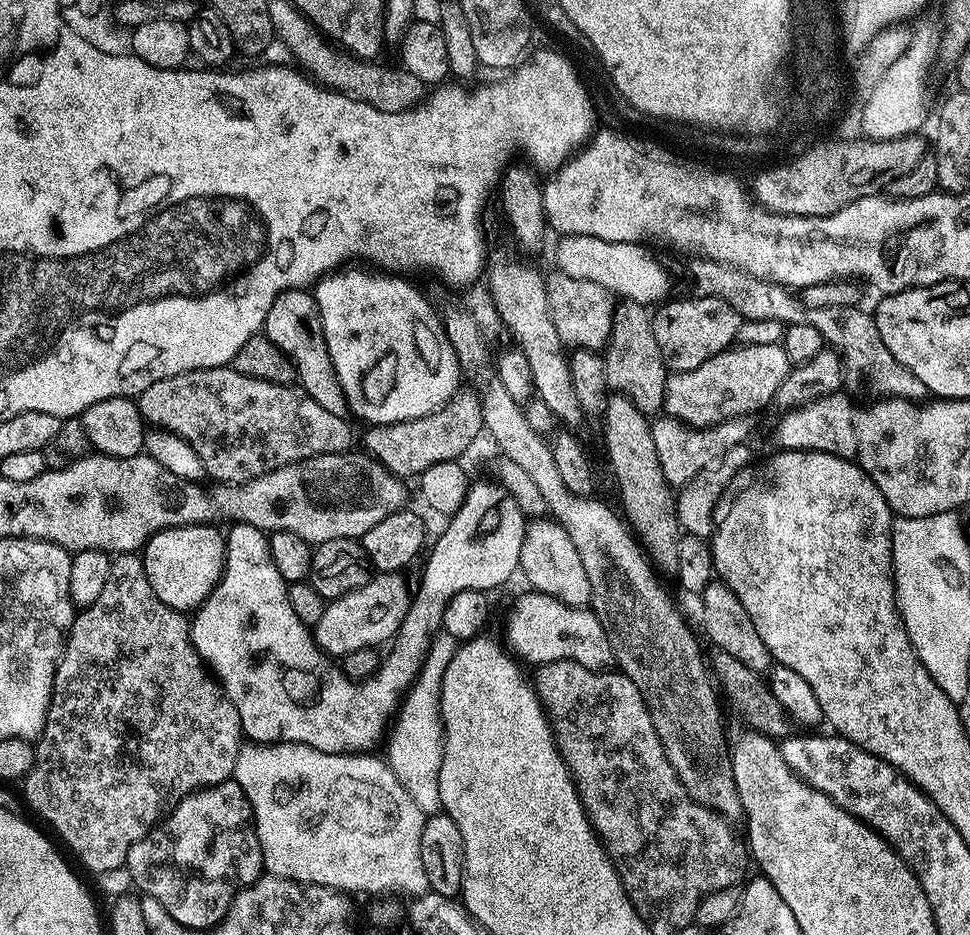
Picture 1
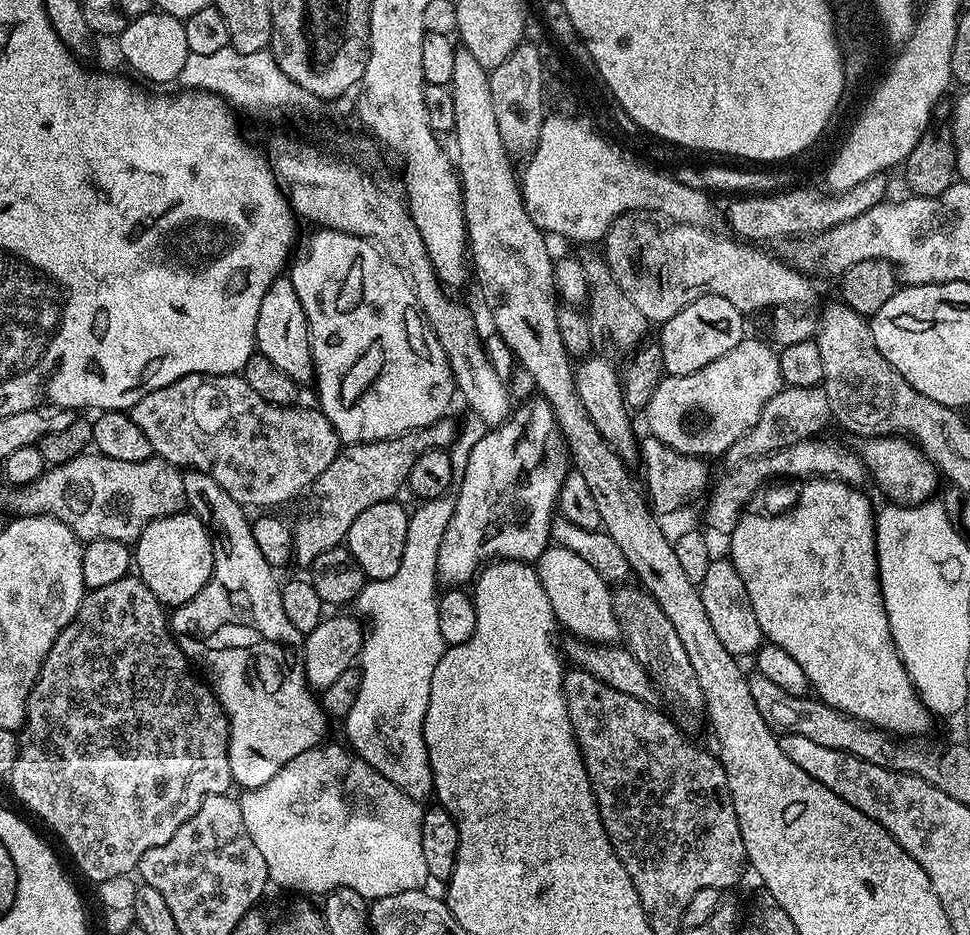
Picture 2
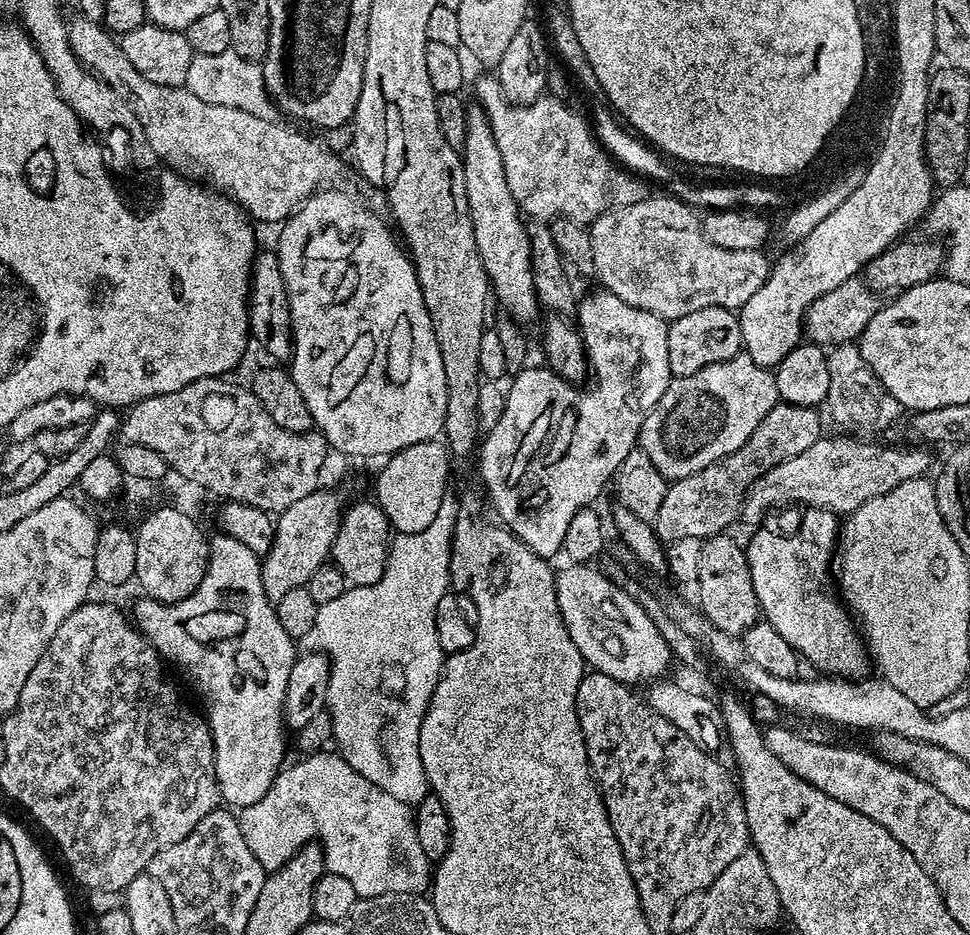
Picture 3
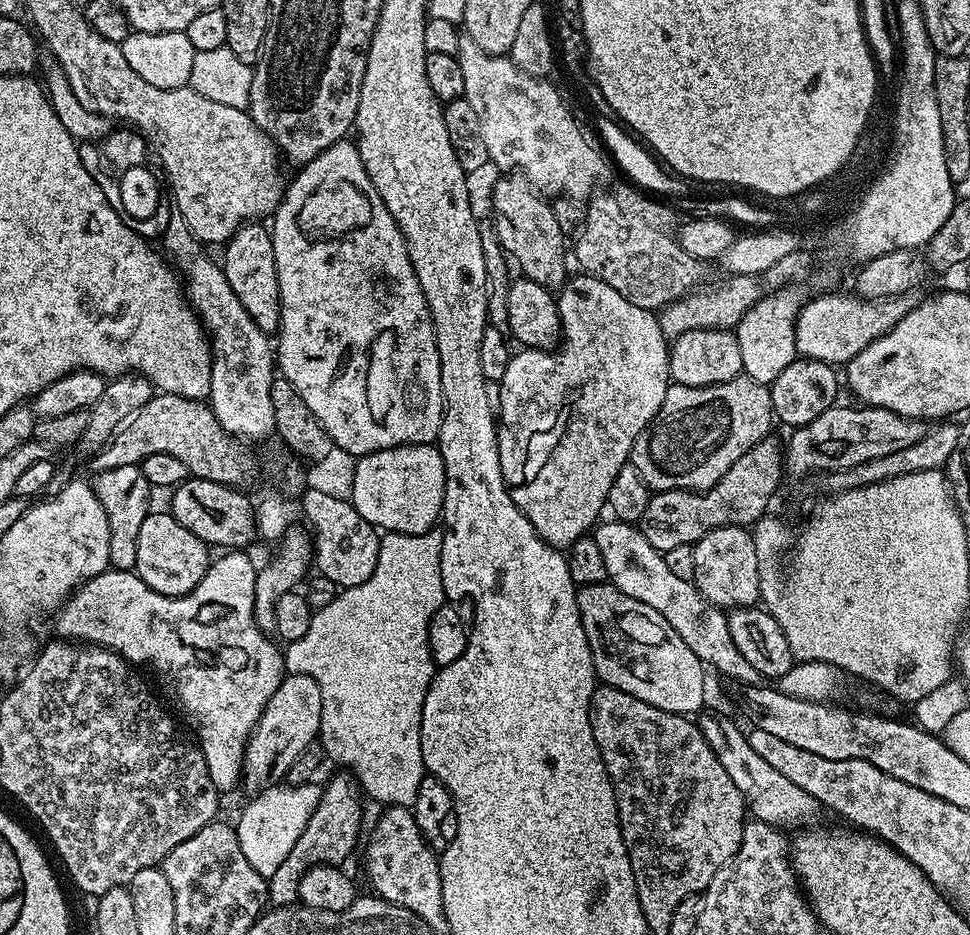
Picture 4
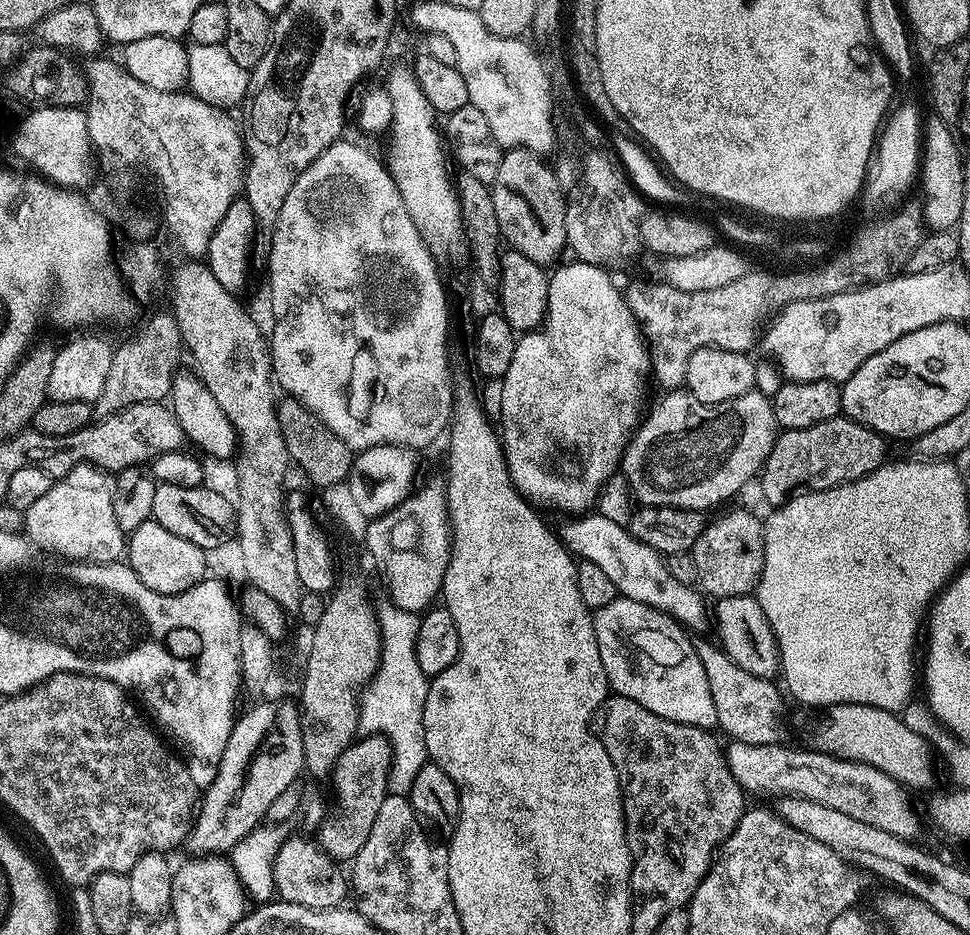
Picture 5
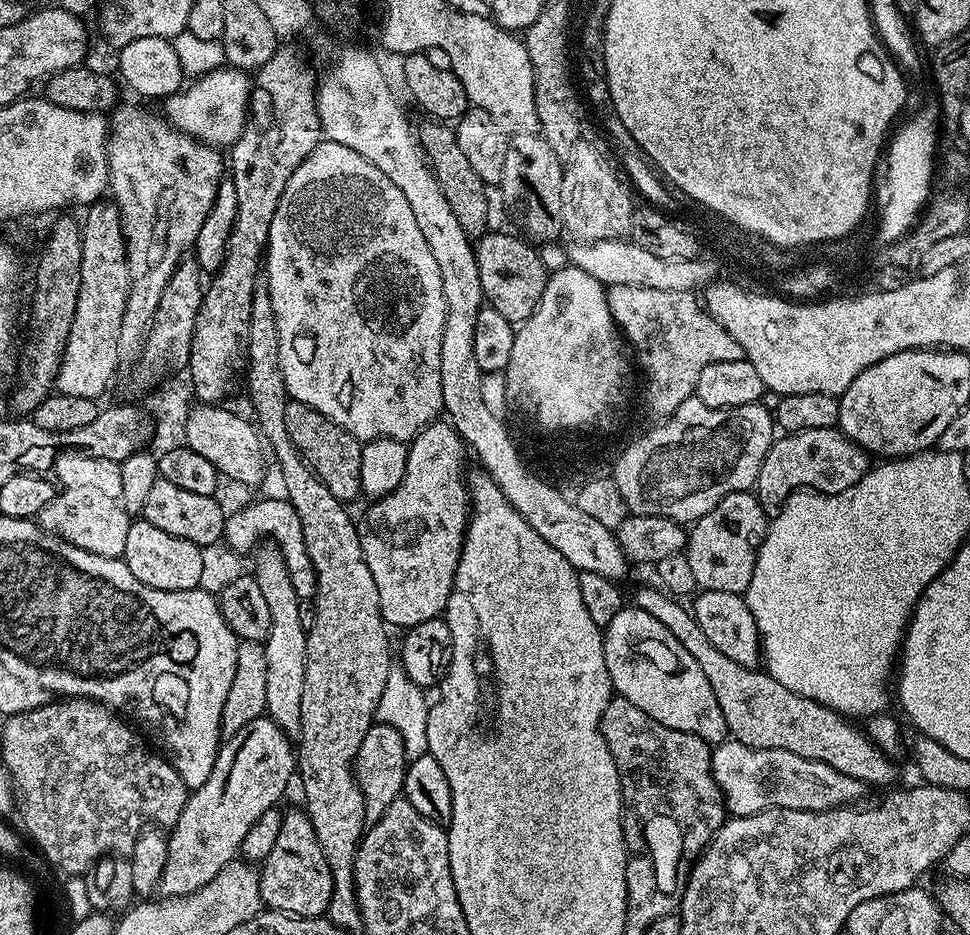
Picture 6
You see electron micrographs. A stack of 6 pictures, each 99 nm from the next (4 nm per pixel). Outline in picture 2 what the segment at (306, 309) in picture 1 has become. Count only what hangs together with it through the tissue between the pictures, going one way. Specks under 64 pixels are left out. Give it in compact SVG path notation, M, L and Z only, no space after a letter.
M287 275L277 276L270 290L266 290L266 298L262 298L262 306L258 306L256 348L259 355L270 358L274 366L290 374L290 378L294 378L296 384L307 386L313 383L312 338L308 334L308 319Z

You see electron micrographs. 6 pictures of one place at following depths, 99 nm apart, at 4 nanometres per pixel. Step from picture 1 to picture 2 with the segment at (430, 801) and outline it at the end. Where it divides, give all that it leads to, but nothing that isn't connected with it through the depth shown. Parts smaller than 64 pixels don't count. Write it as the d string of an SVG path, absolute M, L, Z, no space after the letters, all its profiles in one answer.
M445 494L425 500L417 512L413 511L408 518L406 532L406 550L402 552L402 566L385 580L368 580L360 595L356 597L355 607L360 607L361 617L369 616L376 623L376 629L367 633L363 649L358 657L360 685L358 698L354 698L354 706L350 706L348 715L343 717L344 732L348 735L347 743L351 751L365 760L371 768L378 770L382 778L394 782L411 800L424 802L427 796L433 795L432 767L424 741L424 719L426 706L430 702L430 678L434 678L434 666L442 658L446 647L442 634L438 634L438 618L436 609L429 604L408 604L400 612L400 621L396 624L396 644L400 647L400 657L396 660L396 673L392 676L392 700L388 700L388 596L432 596L438 592L438 546L442 546L442 534L446 534L446 526L450 526L450 518L456 505L455 495Z

